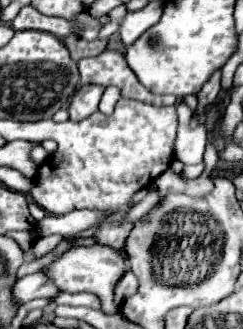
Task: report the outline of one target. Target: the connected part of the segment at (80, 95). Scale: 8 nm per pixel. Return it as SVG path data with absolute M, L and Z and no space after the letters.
M98 86L82 88L82 92L76 92L72 98L72 104L70 104L70 120L80 122L80 120L88 118L90 114L94 114L98 110L102 92L104 92L104 88L98 88Z

